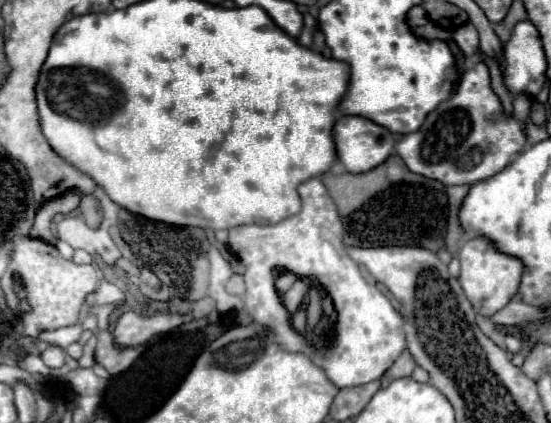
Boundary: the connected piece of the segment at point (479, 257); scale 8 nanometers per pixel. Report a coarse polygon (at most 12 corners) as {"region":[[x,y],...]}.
{"region":[[483,237],[457,257],[459,283],[479,315],[517,295],[523,265]]}

